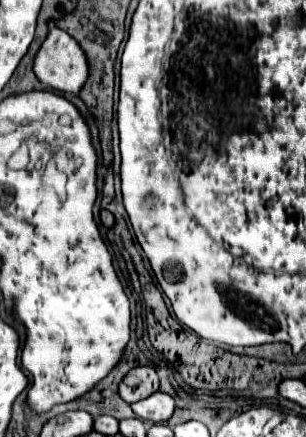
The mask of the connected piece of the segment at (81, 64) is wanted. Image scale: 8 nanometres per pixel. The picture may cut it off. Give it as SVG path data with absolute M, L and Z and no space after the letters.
M55 24L33 58L35 76L57 92L77 94L87 80L87 60L79 44Z

